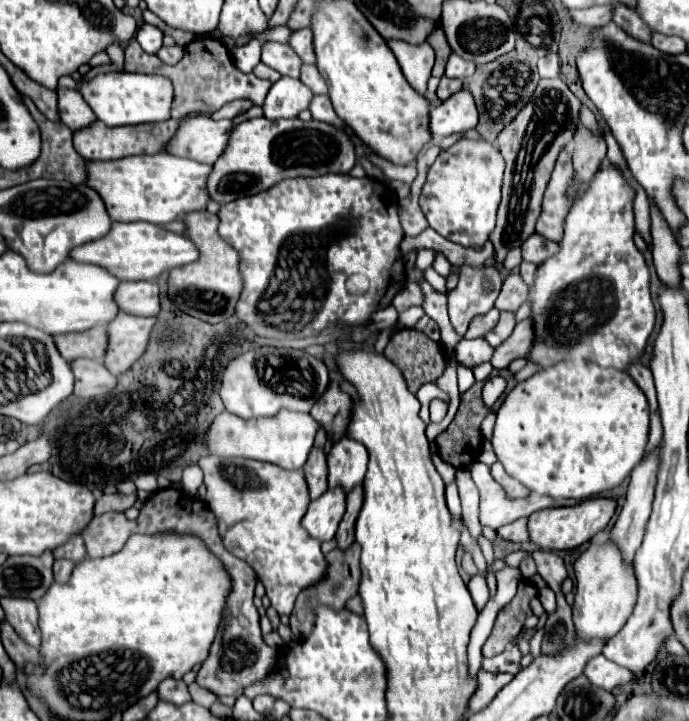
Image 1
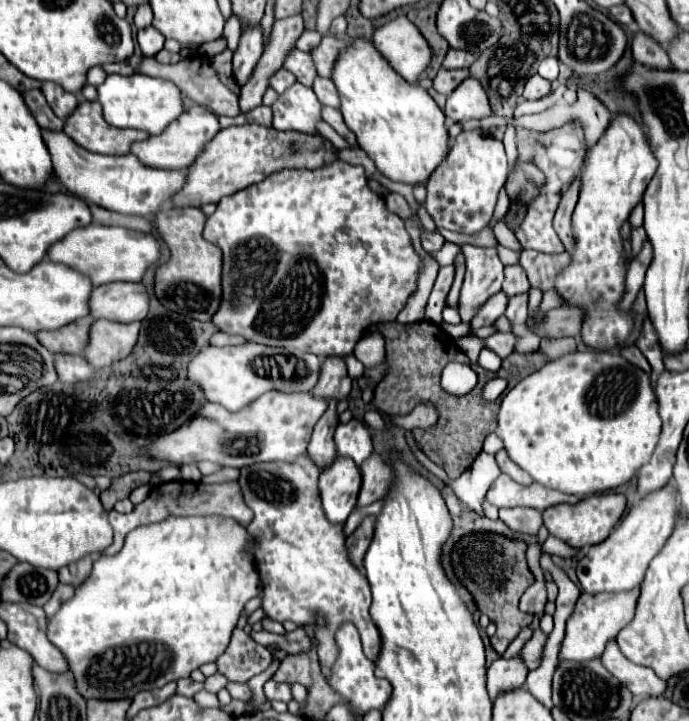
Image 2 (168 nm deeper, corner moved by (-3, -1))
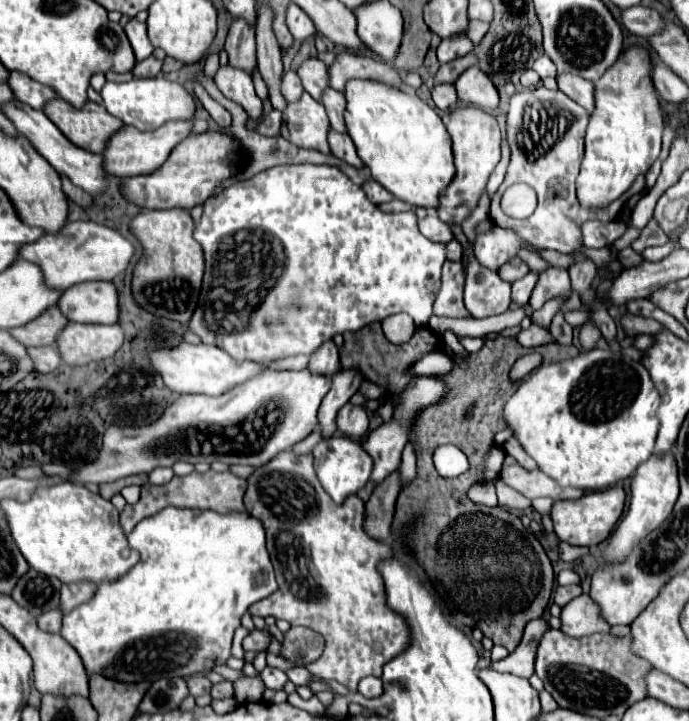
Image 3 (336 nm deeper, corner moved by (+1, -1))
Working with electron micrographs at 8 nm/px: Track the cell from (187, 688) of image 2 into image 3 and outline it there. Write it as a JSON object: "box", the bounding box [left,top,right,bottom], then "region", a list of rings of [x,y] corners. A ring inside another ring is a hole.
{"box":[187,675,211,697],"region":[[[193,675],[193,677],[187,679],[187,687],[189,687],[189,693],[191,693],[193,697],[199,697],[199,695],[203,695],[203,693],[209,693],[211,683],[209,683],[203,675]]]}

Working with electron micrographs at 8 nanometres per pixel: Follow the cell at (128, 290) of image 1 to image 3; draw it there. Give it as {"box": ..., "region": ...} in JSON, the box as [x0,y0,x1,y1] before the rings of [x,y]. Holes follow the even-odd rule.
{"box":[59,281,119,323],"region":[[[91,281],[63,291],[59,309],[77,323],[119,323],[119,291],[109,281]]]}

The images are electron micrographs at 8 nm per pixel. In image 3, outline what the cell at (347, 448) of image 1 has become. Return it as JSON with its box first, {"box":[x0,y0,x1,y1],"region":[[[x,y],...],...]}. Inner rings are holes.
{"box":[337,403,369,443],"region":[[[351,403],[341,407],[341,411],[337,413],[337,429],[343,437],[355,443],[361,443],[361,437],[369,429],[369,419],[367,419],[365,409],[359,405],[351,405]]]}

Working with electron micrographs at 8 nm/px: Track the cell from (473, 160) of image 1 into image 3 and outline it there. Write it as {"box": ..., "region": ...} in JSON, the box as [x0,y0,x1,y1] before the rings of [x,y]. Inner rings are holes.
{"box":[437,107,501,225],"region":[[[459,107],[449,113],[447,131],[453,141],[453,151],[457,159],[457,173],[453,181],[439,193],[437,217],[447,225],[463,225],[477,207],[481,195],[485,193],[487,181],[495,171],[497,163],[501,161],[501,131],[493,115],[477,109],[477,107]]]}

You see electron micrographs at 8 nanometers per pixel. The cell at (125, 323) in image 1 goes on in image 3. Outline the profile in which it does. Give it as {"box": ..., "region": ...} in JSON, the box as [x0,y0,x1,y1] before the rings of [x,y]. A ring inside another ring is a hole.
{"box":[57,323,125,365],"region":[[[69,323],[61,333],[57,347],[67,365],[87,365],[113,357],[125,341],[121,325]]]}

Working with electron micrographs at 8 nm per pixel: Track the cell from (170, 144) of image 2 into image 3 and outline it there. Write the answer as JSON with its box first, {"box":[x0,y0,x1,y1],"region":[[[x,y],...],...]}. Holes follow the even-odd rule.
{"box":[105,119,193,177],"region":[[[193,119],[189,121],[167,121],[165,125],[161,125],[155,131],[149,133],[141,133],[133,127],[125,127],[121,129],[121,133],[117,133],[117,137],[113,137],[113,141],[109,141],[109,149],[105,149],[105,169],[109,169],[111,175],[115,177],[135,177],[135,175],[149,175],[155,169],[159,169],[167,159],[169,153],[185,139],[193,133]]]}

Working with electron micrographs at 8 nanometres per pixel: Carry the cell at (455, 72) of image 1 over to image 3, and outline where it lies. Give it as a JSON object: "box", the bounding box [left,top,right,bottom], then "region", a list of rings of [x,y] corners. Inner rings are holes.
{"box":[437,35,473,63],"region":[[[461,35],[461,37],[453,37],[449,41],[441,41],[441,45],[437,47],[437,59],[439,63],[449,63],[453,59],[459,59],[459,57],[465,57],[467,53],[473,51],[473,43]]]}

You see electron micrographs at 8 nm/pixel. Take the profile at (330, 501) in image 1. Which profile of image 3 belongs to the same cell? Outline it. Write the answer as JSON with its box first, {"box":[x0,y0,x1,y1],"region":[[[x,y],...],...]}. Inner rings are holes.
{"box":[313,437,373,505],"region":[[[331,437],[329,441],[321,441],[313,447],[313,457],[315,457],[315,473],[321,481],[321,487],[329,493],[329,497],[341,505],[349,495],[357,493],[365,483],[369,481],[373,461],[371,457],[363,451],[361,445],[353,445],[353,441],[345,441],[345,437]]]}

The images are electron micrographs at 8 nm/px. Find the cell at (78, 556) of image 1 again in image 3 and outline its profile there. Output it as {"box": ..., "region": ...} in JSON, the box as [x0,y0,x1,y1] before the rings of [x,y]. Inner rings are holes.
{"box":[61,581,95,613],"region":[[[77,581],[77,583],[65,583],[61,587],[61,609],[67,613],[69,609],[85,603],[95,593],[95,585],[91,581]]]}

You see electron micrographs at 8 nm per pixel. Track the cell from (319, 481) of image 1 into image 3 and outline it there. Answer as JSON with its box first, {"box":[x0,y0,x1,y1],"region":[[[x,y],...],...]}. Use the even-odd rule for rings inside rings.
{"box":[317,369,363,439],"region":[[[345,369],[341,373],[337,373],[337,377],[333,377],[331,389],[323,397],[323,403],[317,413],[317,419],[319,419],[317,431],[323,435],[323,439],[329,439],[335,435],[335,431],[337,431],[335,417],[337,417],[339,409],[357,393],[361,381],[363,381],[363,377],[357,371],[345,371]]]}

